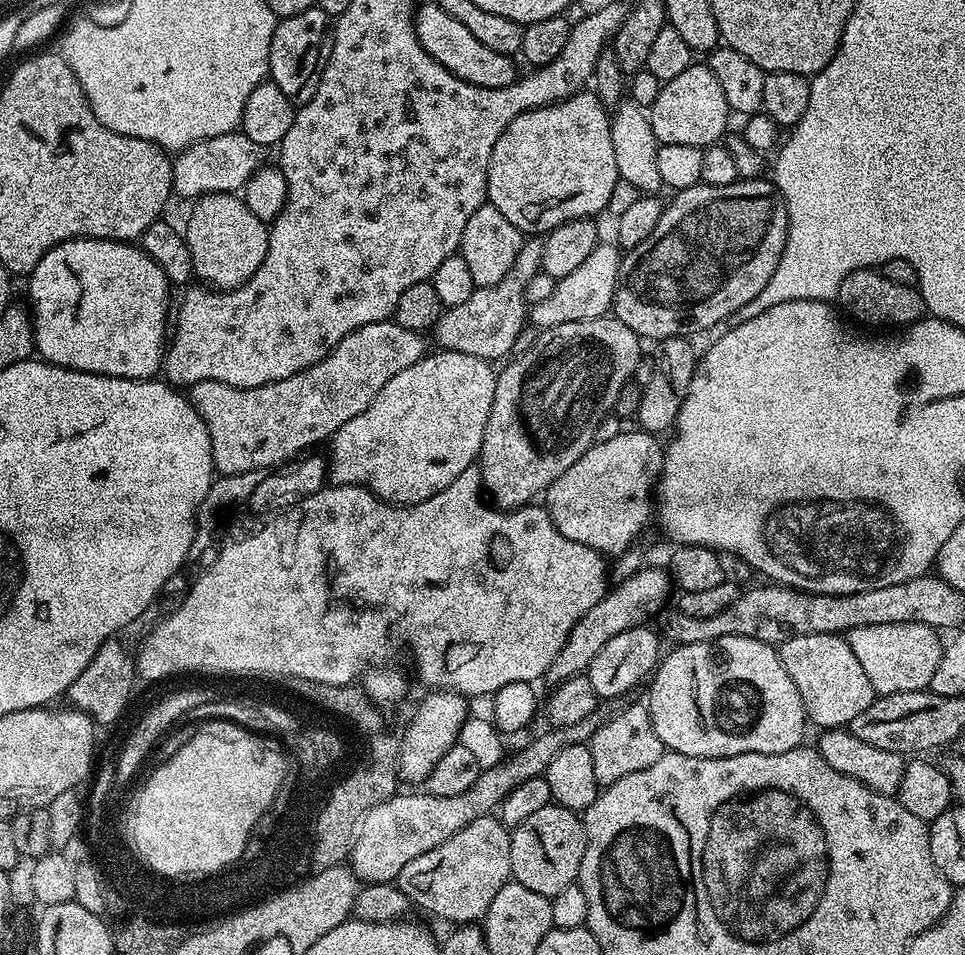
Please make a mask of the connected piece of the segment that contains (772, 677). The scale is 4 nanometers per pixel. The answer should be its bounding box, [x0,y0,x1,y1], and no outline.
[646,636,806,760]

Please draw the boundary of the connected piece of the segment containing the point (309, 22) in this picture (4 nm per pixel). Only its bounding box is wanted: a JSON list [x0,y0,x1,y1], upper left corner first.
[268,6,333,106]

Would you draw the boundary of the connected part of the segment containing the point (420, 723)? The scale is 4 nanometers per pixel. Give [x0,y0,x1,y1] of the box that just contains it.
[398,689,470,782]

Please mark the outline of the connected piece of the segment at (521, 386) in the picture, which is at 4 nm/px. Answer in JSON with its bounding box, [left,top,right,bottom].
[478,314,642,510]

